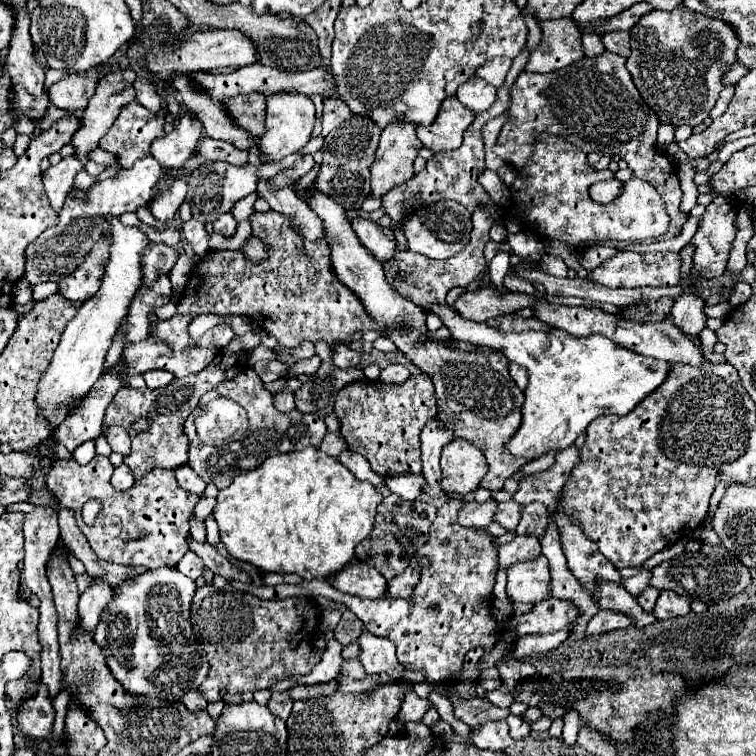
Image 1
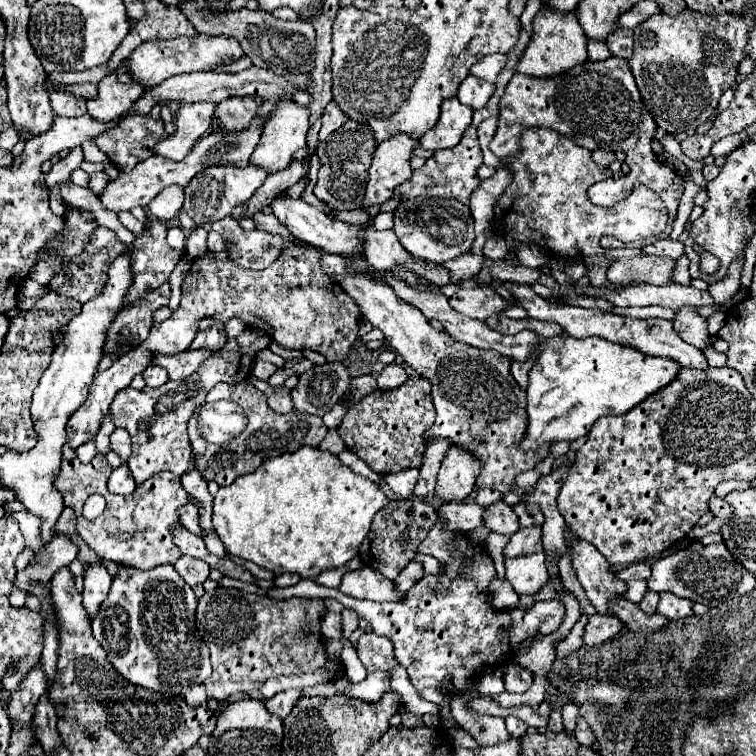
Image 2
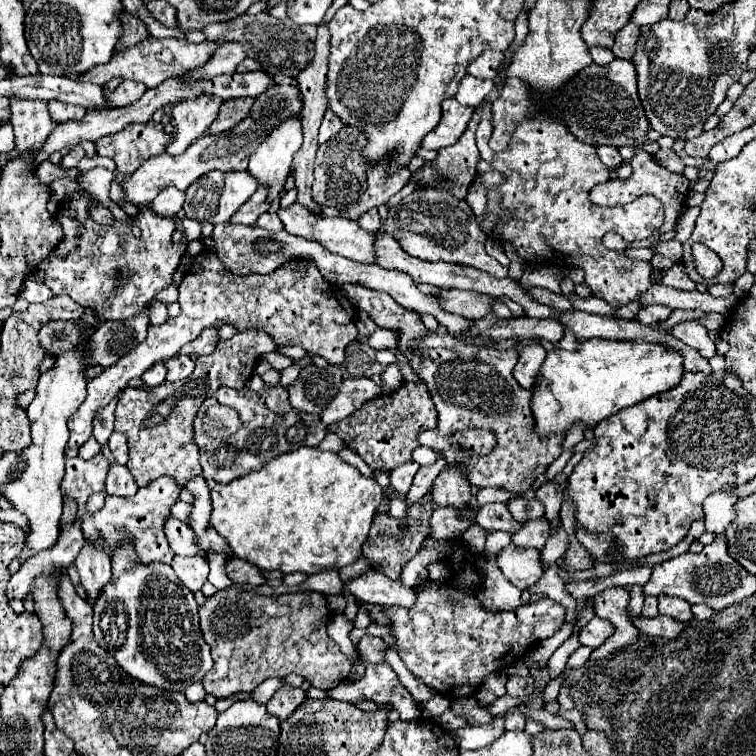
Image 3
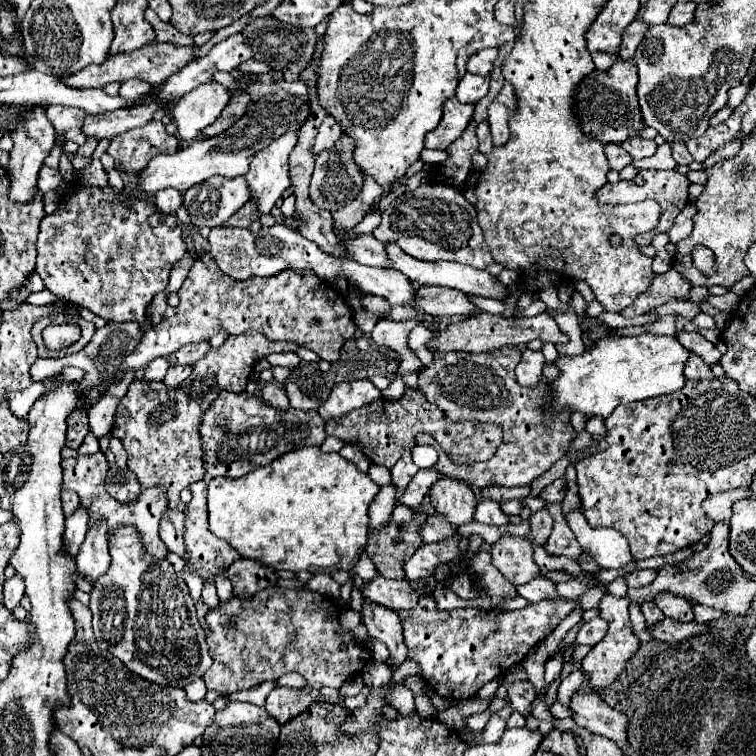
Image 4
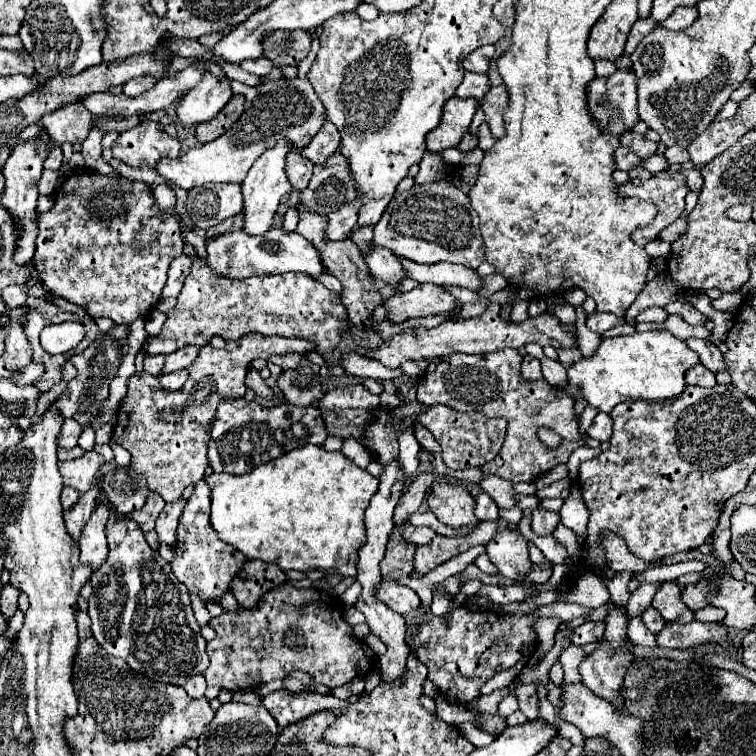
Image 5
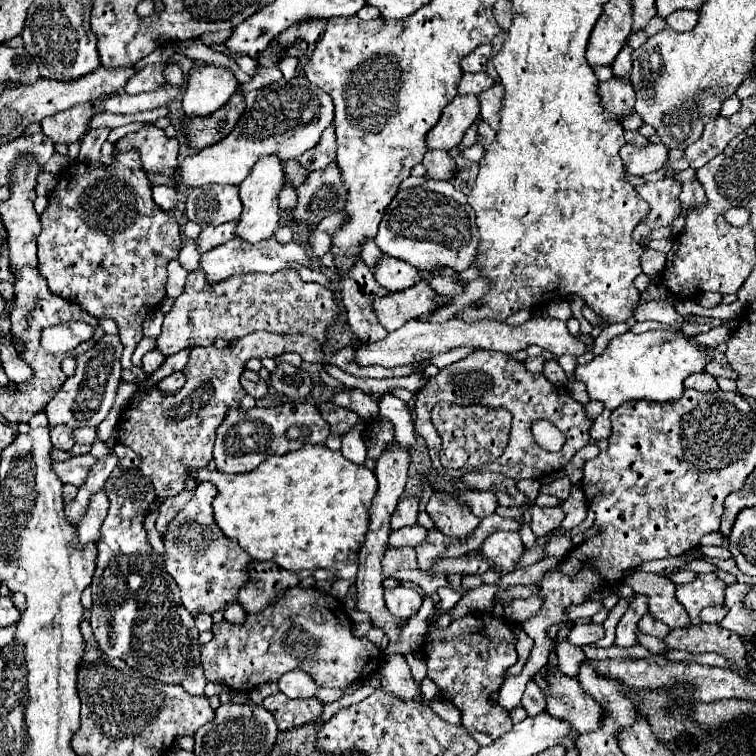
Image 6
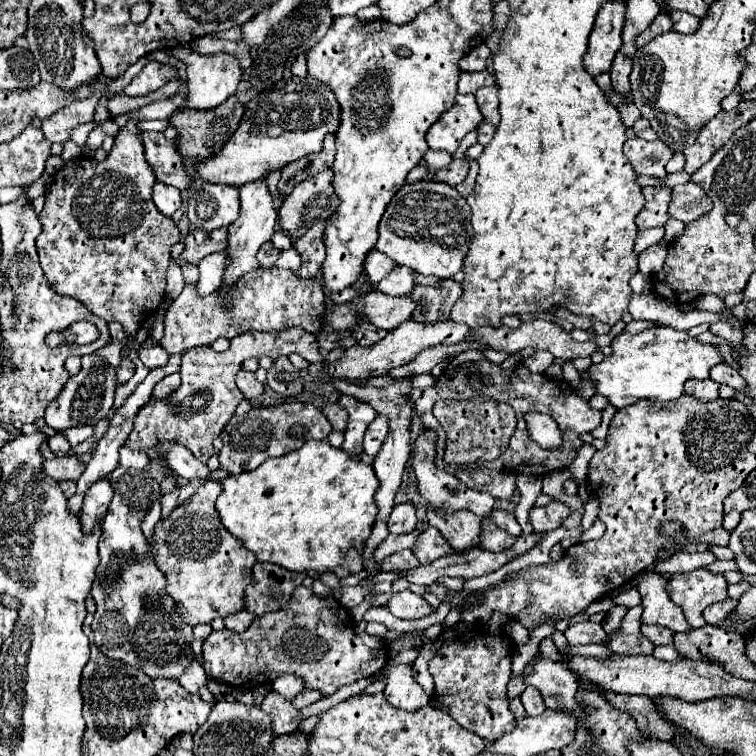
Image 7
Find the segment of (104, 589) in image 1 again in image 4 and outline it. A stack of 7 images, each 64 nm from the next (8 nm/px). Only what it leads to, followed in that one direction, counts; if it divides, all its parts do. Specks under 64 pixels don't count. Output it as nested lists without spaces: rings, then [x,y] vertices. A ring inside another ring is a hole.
[[[104,526],[88,528],[88,538],[80,546],[80,552],[76,556],[76,566],[78,574],[92,584],[108,572],[110,554],[108,554],[108,534]]]

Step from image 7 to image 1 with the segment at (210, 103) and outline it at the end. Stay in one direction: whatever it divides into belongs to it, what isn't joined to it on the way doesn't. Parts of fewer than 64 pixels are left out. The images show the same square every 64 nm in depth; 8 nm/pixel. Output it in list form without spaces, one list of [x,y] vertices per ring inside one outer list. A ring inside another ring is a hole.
[[[184,114],[184,116],[180,116],[180,120],[176,122],[176,128],[170,134],[156,138],[152,142],[152,156],[164,166],[164,176],[158,180],[158,184],[154,188],[154,196],[146,202],[146,208],[150,208],[152,202],[160,194],[164,194],[172,188],[174,180],[178,178],[178,172],[184,168],[186,160],[194,152],[200,136],[202,136],[200,122],[196,122],[192,116]]]

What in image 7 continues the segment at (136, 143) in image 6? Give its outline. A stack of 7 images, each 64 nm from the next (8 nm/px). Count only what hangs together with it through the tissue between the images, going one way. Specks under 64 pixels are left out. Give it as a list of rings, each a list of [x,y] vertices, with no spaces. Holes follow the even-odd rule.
[[[140,132],[140,140],[144,144],[146,162],[160,182],[180,190],[190,186],[192,178],[184,170],[182,156],[176,150],[176,140],[168,140],[162,132]]]

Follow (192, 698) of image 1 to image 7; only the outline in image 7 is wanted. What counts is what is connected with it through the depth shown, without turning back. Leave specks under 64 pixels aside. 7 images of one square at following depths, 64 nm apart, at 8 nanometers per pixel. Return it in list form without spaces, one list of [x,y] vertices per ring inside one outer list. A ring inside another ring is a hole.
[[[192,662],[188,668],[186,668],[186,672],[184,672],[184,676],[178,680],[180,682],[180,686],[182,688],[186,688],[190,694],[198,694],[198,690],[206,684],[206,674],[204,674],[204,668],[202,668],[202,664],[200,662]]]

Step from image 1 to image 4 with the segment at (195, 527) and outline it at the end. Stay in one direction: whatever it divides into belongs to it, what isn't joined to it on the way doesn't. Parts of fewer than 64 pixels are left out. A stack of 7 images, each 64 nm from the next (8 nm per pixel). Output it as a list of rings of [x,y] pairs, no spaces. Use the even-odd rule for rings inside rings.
[[[248,330],[244,334],[230,336],[220,348],[212,348],[206,358],[194,364],[190,378],[184,380],[178,388],[168,388],[164,382],[132,382],[116,408],[112,434],[122,440],[128,452],[128,470],[136,474],[140,486],[150,488],[162,484],[168,490],[170,508],[186,512],[186,504],[180,502],[180,492],[192,482],[202,480],[206,474],[202,466],[204,452],[198,432],[204,410],[212,404],[220,390],[244,392],[258,358],[288,350],[296,350],[296,344],[272,342],[256,330]]]

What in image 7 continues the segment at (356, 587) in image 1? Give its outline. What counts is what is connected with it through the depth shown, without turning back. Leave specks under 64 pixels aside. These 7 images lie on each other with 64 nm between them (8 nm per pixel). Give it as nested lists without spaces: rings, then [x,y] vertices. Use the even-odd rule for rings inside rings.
[[[404,590],[404,592],[398,592],[394,594],[390,600],[388,600],[388,610],[396,616],[396,618],[404,618],[404,620],[416,620],[416,618],[424,618],[428,616],[434,608],[418,594],[410,592],[410,590]]]

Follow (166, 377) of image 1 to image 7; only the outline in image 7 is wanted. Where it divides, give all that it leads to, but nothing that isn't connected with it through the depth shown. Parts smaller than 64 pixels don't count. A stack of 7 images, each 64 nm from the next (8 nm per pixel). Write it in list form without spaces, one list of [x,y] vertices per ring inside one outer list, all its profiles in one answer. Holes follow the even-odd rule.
[[[154,346],[154,348],[142,350],[140,360],[144,362],[144,366],[148,366],[152,370],[152,368],[164,366],[168,362],[168,354],[164,354],[164,350],[160,350],[160,346]]]

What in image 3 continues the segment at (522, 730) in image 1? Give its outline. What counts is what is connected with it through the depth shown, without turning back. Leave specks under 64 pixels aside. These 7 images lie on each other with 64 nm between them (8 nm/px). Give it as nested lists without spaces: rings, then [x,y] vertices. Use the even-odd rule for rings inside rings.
[[[512,712],[512,714],[506,714],[506,720],[504,720],[504,728],[506,730],[514,730],[514,732],[522,732],[526,726],[526,720],[522,718],[522,714],[518,712]]]

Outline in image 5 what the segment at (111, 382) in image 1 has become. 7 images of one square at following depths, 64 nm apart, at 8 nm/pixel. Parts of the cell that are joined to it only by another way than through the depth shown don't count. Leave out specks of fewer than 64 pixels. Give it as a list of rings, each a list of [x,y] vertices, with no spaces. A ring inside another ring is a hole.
[[[196,258],[192,262],[192,270],[182,286],[182,292],[178,296],[178,304],[174,310],[168,312],[168,320],[162,326],[162,332],[158,336],[148,336],[144,340],[144,354],[156,356],[156,354],[172,354],[188,344],[206,346],[212,336],[222,336],[224,340],[236,340],[250,332],[260,332],[264,336],[286,336],[286,338],[302,338],[316,346],[316,352],[324,358],[332,356],[334,348],[342,340],[342,332],[350,330],[348,312],[336,292],[330,292],[324,284],[320,284],[316,278],[302,274],[302,272],[286,272],[278,276],[252,276],[246,280],[230,280],[220,274],[216,274],[206,258]],[[66,418],[64,420],[64,430],[60,434],[60,446],[62,448],[74,448],[74,446],[78,446],[78,438],[80,438],[80,434],[82,434],[84,428],[86,426],[82,426],[80,422],[76,422],[74,418]]]

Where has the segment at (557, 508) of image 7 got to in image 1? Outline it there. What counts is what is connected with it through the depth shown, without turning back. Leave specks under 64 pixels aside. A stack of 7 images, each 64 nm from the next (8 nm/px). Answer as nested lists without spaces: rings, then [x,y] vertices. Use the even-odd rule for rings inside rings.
[[[516,536],[512,542],[500,546],[498,550],[498,568],[508,570],[518,562],[536,560],[542,554],[540,542],[532,536]]]

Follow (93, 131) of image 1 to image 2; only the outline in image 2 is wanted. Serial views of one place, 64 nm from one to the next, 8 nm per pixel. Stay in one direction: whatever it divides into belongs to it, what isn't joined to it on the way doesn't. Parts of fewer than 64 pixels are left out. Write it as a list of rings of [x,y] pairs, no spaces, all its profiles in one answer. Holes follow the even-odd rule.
[[[114,70],[104,80],[100,80],[98,96],[88,102],[88,114],[98,122],[110,124],[114,118],[120,118],[144,92],[144,86],[138,82],[118,82],[120,72],[122,70]]]

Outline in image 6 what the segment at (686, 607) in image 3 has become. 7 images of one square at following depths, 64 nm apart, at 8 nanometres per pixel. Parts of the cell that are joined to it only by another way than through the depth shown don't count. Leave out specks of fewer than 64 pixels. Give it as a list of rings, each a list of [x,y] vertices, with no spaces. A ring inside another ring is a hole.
[[[632,570],[626,576],[626,584],[632,586],[634,592],[648,596],[648,612],[660,618],[668,628],[684,628],[690,624],[686,608],[676,600],[676,584],[670,578]]]

